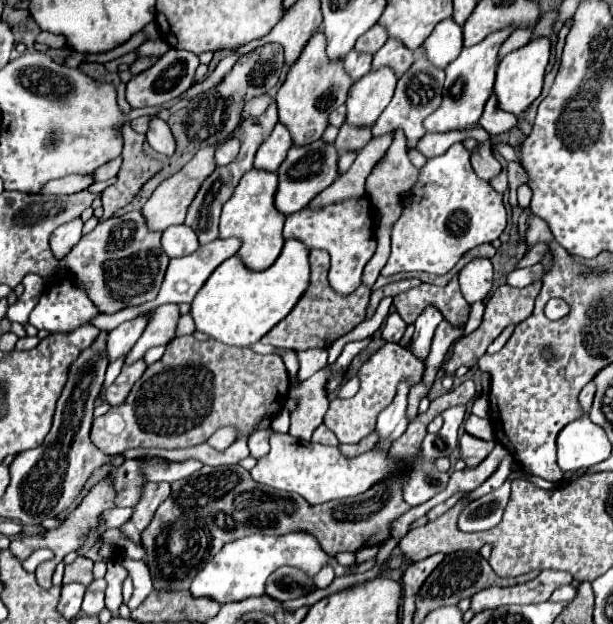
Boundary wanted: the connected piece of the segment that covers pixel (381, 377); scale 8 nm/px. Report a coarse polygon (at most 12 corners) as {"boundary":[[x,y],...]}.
{"boundary":[[385,343],[359,367],[351,399],[331,399],[325,425],[339,443],[373,433],[401,381],[421,383],[425,365]]}

